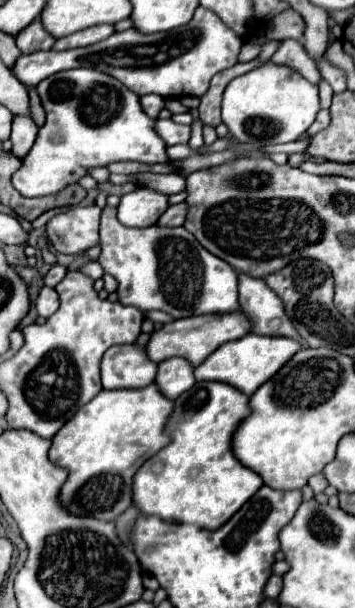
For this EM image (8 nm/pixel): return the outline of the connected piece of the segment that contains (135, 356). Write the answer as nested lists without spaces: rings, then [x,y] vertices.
[[[121,344],[105,352],[101,360],[101,384],[113,388],[143,388],[157,376],[157,364],[149,360],[145,346]]]

